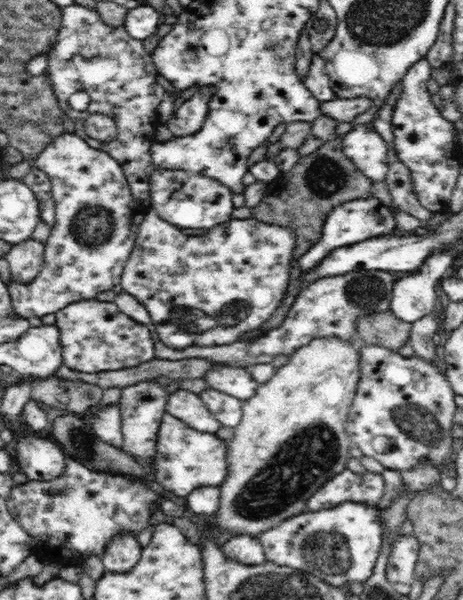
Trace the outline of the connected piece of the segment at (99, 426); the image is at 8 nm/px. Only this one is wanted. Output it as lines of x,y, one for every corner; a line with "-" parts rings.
116,404
106,405
90,419
90,426
102,441
112,447
122,448
121,415

